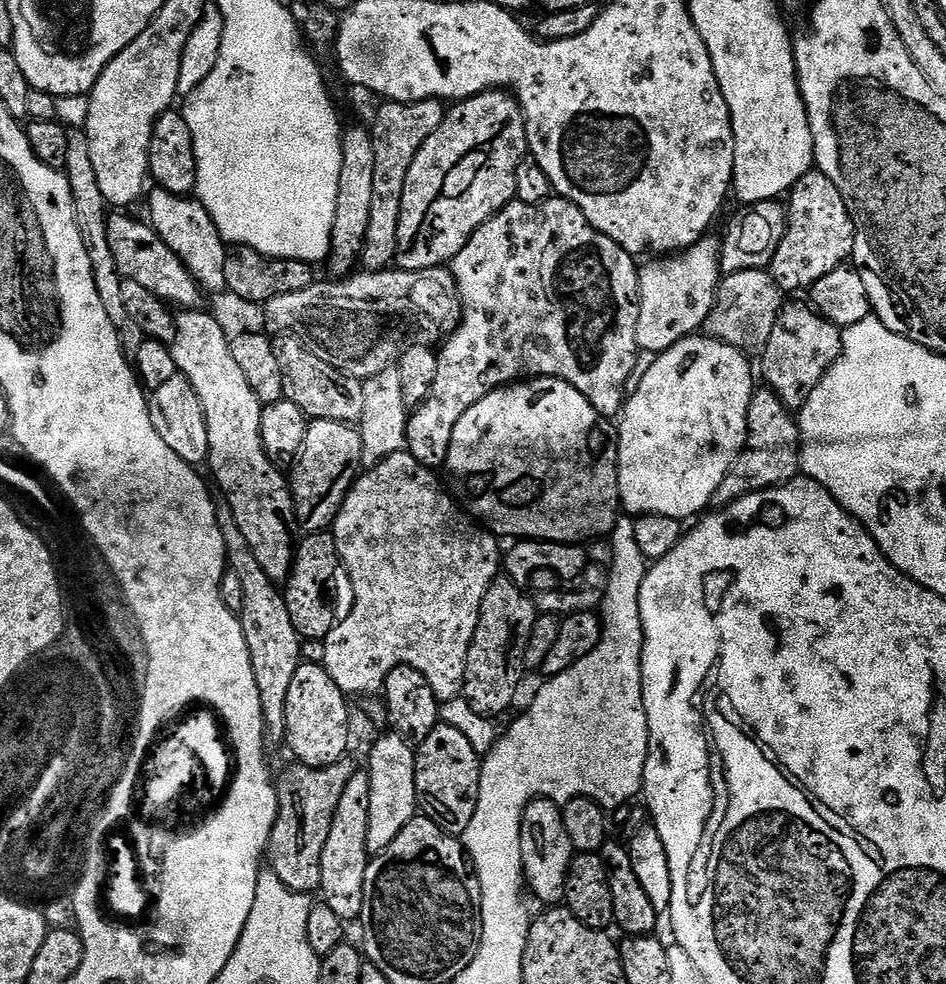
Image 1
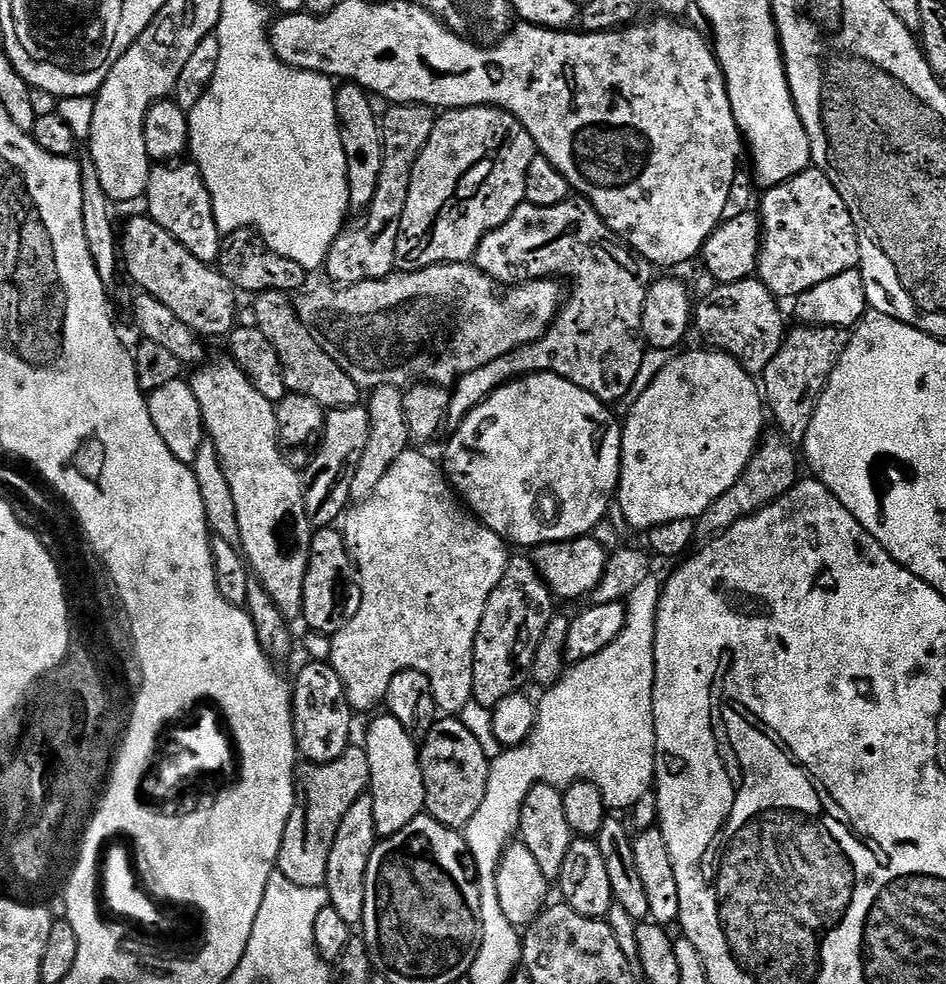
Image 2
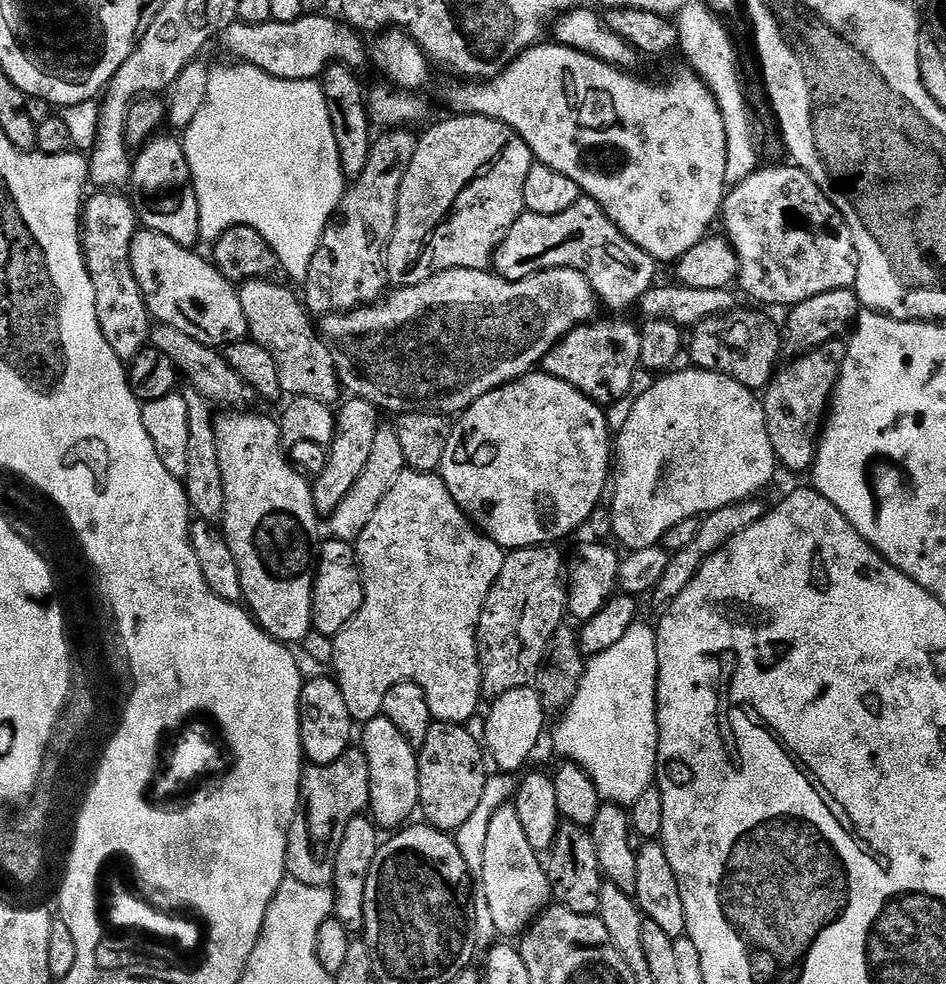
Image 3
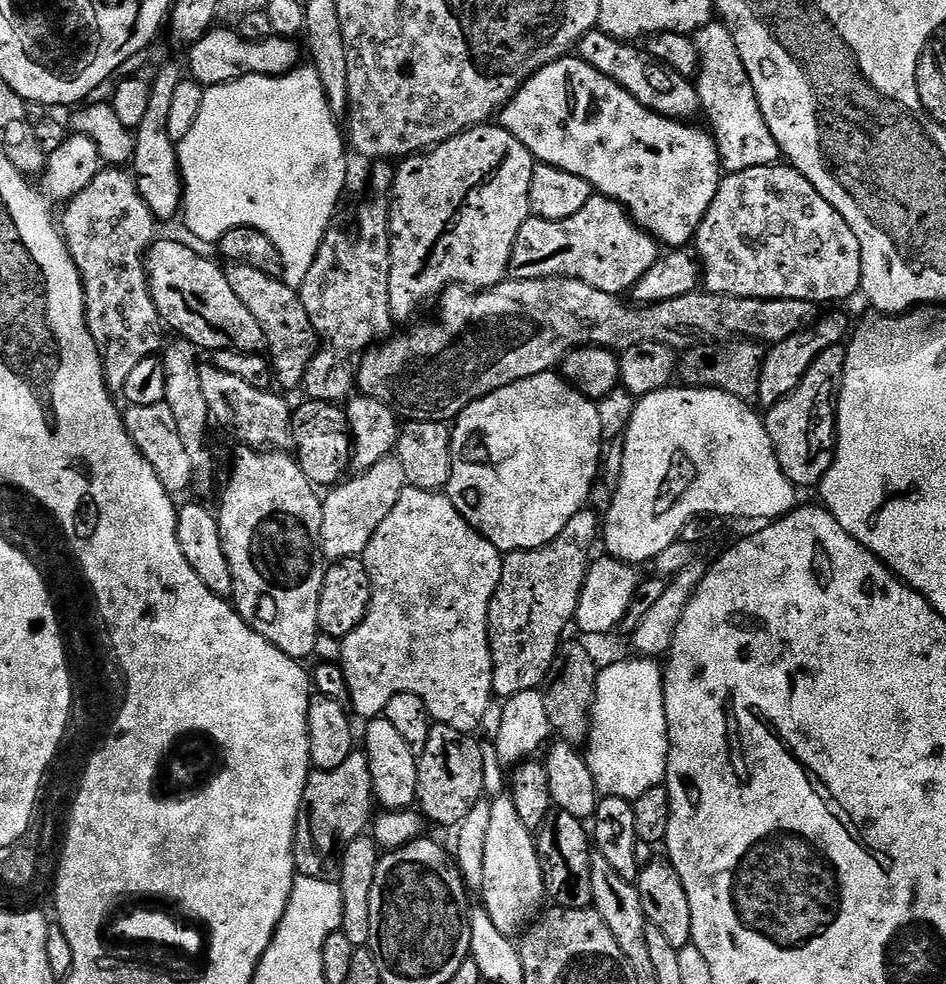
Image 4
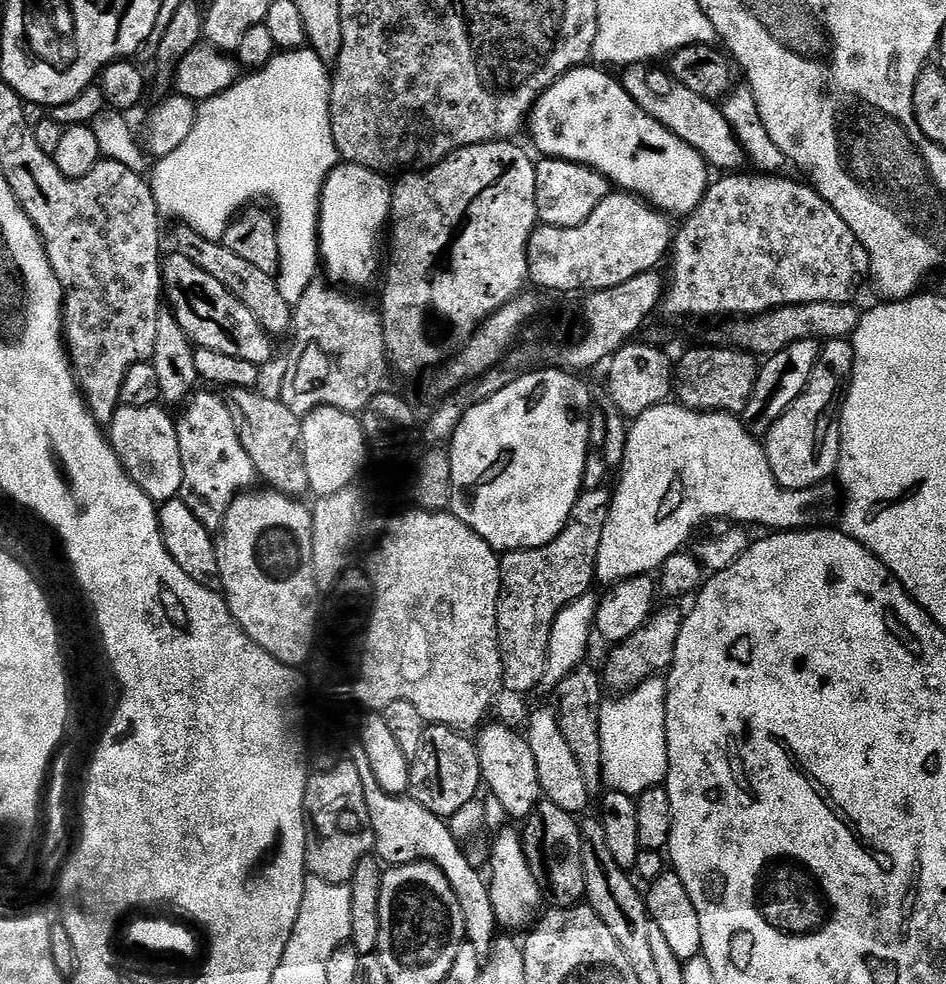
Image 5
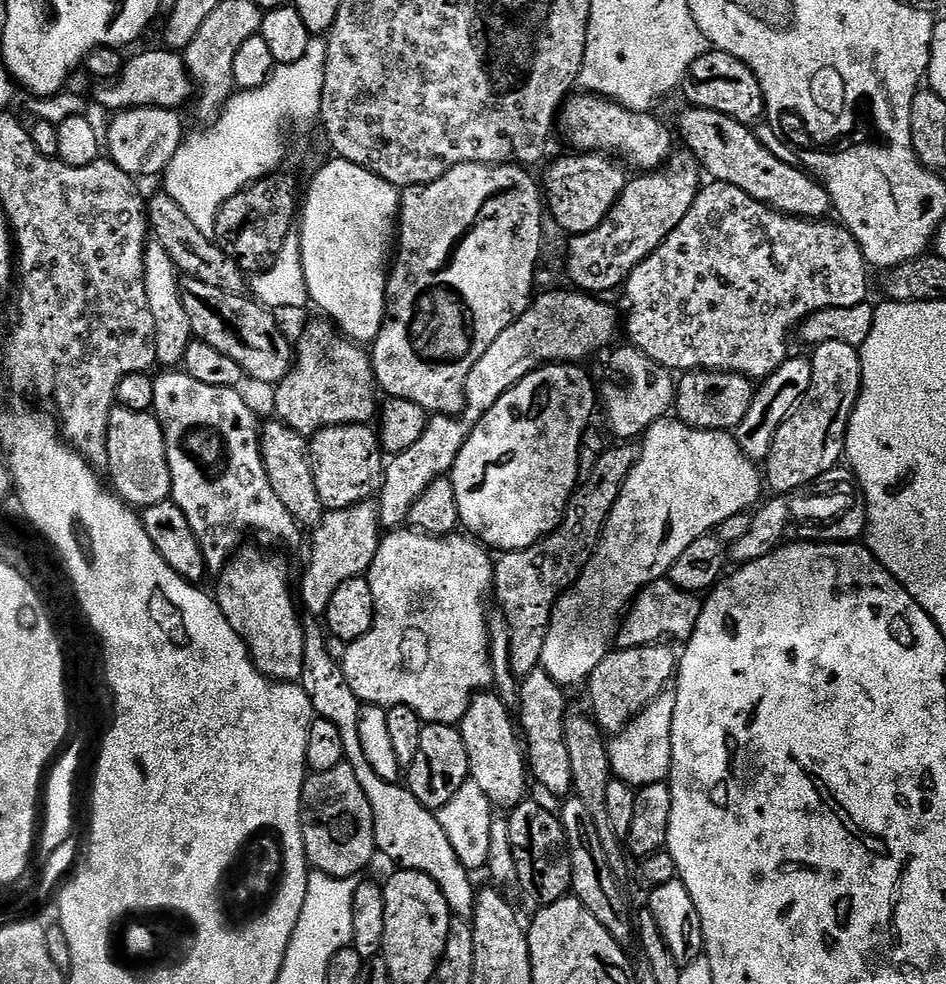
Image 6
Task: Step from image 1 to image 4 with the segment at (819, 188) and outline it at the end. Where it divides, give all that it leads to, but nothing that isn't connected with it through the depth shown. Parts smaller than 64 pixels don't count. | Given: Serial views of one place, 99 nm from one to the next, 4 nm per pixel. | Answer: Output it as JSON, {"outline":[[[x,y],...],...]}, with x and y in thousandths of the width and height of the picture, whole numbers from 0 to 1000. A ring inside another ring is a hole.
{"outline":[[[829,165],[766,178],[751,213],[746,213],[746,222],[738,230],[734,256],[742,269],[743,292],[760,301],[854,305],[870,311],[878,305],[896,305],[909,297],[911,258],[903,234],[842,171]]]}

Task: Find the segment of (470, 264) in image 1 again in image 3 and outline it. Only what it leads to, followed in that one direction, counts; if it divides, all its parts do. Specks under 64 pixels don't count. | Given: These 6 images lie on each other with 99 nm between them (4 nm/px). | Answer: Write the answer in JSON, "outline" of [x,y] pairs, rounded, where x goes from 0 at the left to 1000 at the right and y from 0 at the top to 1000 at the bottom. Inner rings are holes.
{"outline":[[[615,201],[598,213],[598,217],[564,217],[555,214],[553,220],[539,230],[535,242],[524,252],[522,261],[522,275],[524,279],[535,283],[536,285],[551,285],[557,280],[562,280],[566,276],[576,276],[582,272],[606,272],[611,274],[624,287],[624,291],[630,296],[633,308],[643,313],[648,313],[651,317],[660,317],[663,313],[671,314],[677,305],[686,295],[695,288],[693,272],[695,265],[689,263],[683,254],[670,250],[653,234],[653,230],[632,209],[630,203]],[[637,325],[616,329],[596,342],[573,371],[579,381],[598,388],[619,400],[628,410],[644,413],[655,407],[668,394],[672,374],[678,373],[677,333],[664,325]]]}

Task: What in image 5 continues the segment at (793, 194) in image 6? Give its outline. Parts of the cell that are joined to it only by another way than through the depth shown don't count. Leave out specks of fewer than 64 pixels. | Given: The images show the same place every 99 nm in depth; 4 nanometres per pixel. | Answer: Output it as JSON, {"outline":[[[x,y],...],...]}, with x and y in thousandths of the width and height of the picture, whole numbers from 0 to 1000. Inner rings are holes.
{"outline":[[[688,64],[668,65],[665,69],[659,70],[658,84],[666,100],[687,120],[700,124],[708,136],[717,136],[721,144],[725,144],[742,157],[742,161],[754,172],[762,171],[762,176],[774,177],[788,169],[789,160],[784,147],[781,146],[772,124],[765,118],[764,109],[756,102],[742,100],[742,96],[734,96],[734,91],[721,87],[710,77],[709,72],[698,70],[698,67],[690,67]]]}

